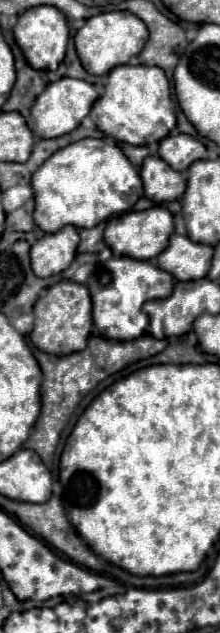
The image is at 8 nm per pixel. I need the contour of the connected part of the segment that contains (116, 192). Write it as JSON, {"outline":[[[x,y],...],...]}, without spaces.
{"outline":[[[79,139],[55,151],[33,175],[35,197],[33,219],[45,233],[57,233],[65,225],[77,229],[95,227],[115,213],[129,211],[143,195],[139,171],[123,155],[121,147],[109,139]]]}

